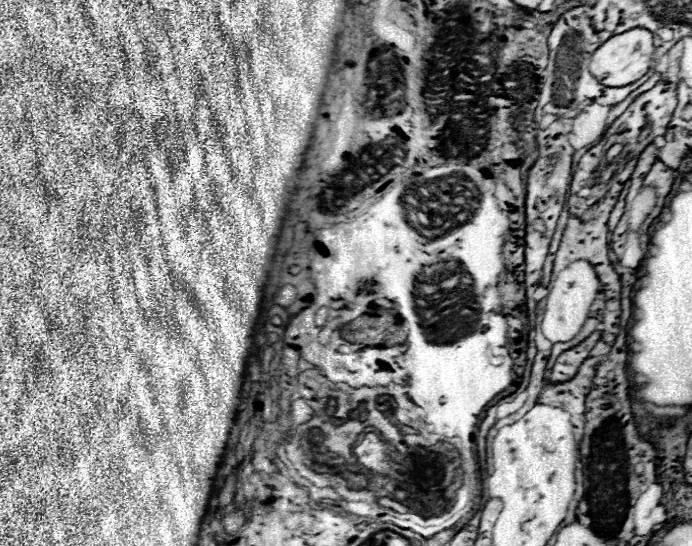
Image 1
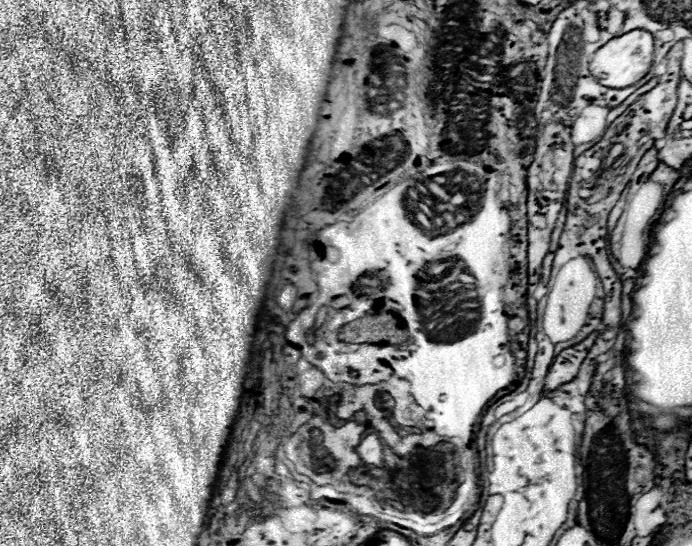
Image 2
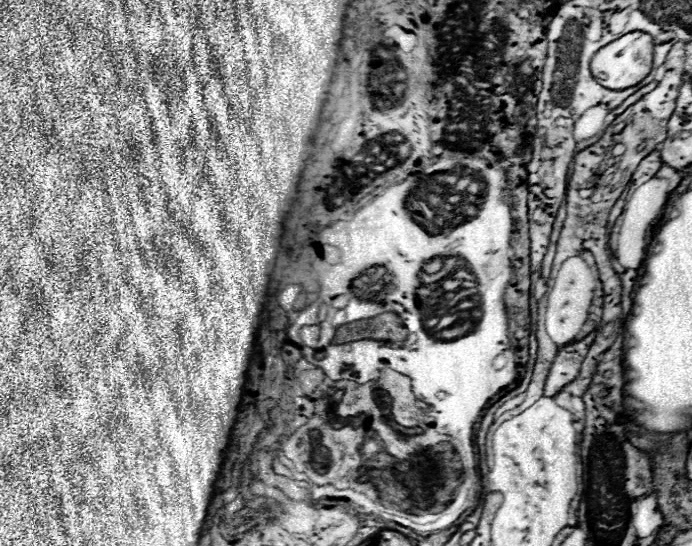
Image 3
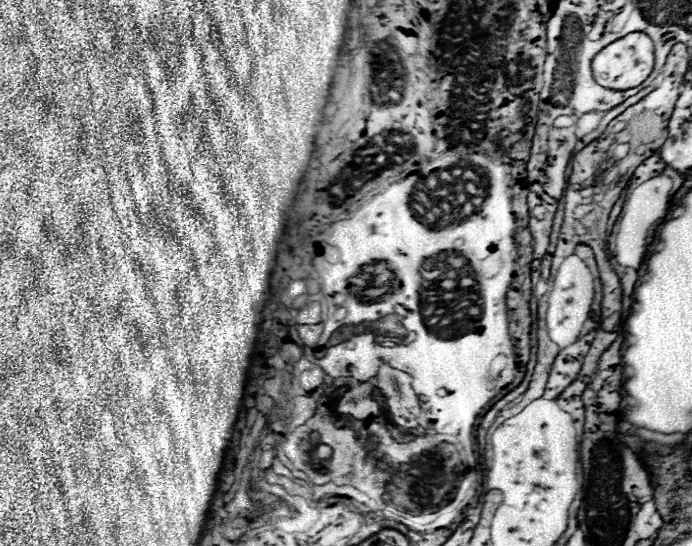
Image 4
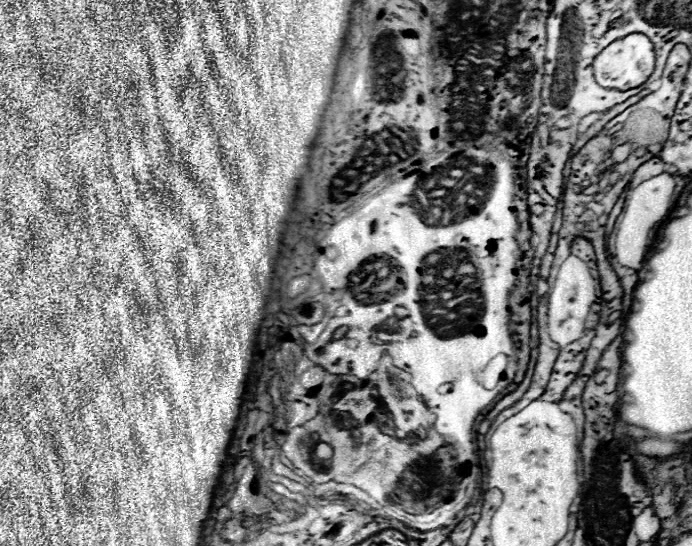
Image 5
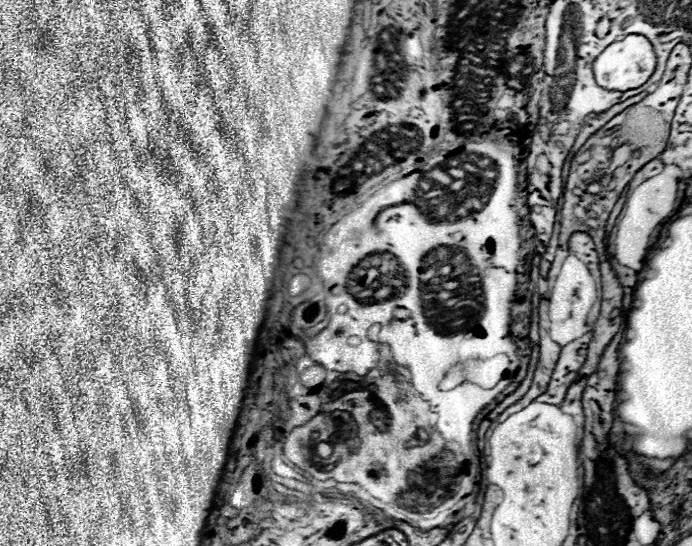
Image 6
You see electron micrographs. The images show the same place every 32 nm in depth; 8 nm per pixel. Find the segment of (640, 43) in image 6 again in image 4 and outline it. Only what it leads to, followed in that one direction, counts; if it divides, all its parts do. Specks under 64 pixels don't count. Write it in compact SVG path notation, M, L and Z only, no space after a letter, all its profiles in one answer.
M644 32L626 34L624 38L618 38L616 42L604 46L604 50L600 50L596 58L592 58L592 74L596 82L610 90L628 90L638 86L648 78L652 68L654 68L654 44L652 38L648 38L648 34Z

